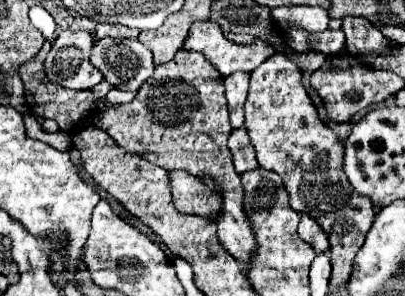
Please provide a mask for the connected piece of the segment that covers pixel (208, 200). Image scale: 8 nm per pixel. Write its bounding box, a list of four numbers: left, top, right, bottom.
[172,172,220,220]

